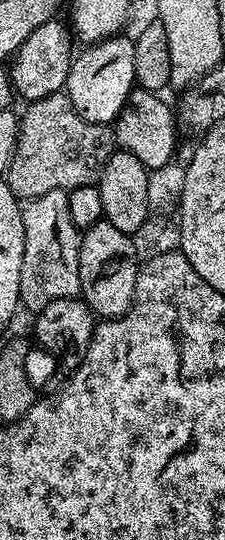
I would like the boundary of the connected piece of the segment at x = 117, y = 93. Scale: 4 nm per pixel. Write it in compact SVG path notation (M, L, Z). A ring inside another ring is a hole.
M126 33L113 35L110 39L101 39L98 43L83 46L70 64L66 78L64 94L72 101L76 113L89 123L113 124L118 118L124 101L128 101L131 91L135 90L134 39Z

